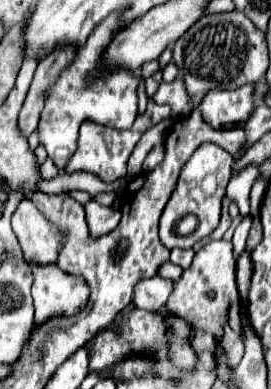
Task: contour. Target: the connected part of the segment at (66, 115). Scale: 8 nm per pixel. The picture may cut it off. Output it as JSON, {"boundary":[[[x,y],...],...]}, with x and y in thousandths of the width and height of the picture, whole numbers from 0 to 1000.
{"boundary":[[[395,51],[395,62],[373,62],[365,72],[351,72],[351,82],[336,87],[336,103],[321,103],[321,113],[306,118],[306,134],[284,134],[284,149],[225,185],[210,216],[196,216],[188,237],[173,242],[173,267],[144,308],[144,355],[151,355],[151,370],[166,370],[173,396],[196,406],[218,442],[240,442],[240,427],[277,391],[292,324],[314,303],[387,324],[417,324],[417,329],[483,329],[506,298],[513,206],[476,180],[424,180],[373,206],[314,211],[314,201],[358,175],[380,118],[395,118],[439,77],[446,72],[424,72],[424,51]]]}

